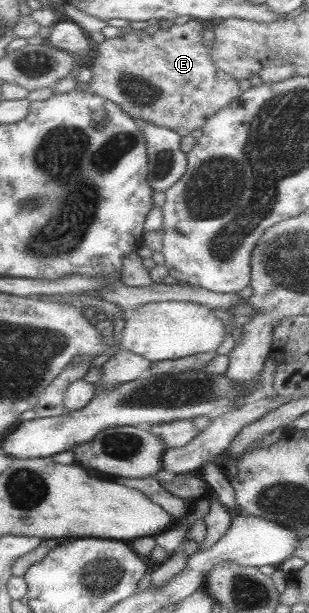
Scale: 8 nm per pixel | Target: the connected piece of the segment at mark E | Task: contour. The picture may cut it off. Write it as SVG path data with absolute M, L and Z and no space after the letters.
M190 19L150 35L123 30L122 36L93 43L92 56L82 62L92 72L87 91L116 104L135 121L189 135L242 93L238 81L212 63L200 33L207 26Z

